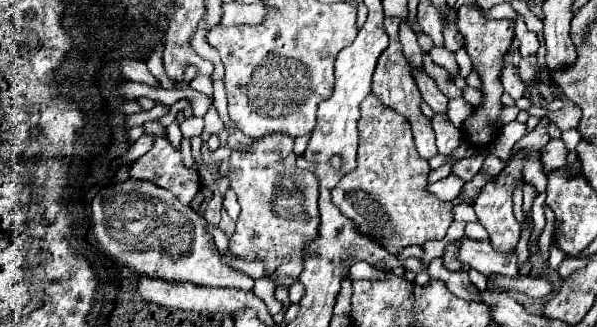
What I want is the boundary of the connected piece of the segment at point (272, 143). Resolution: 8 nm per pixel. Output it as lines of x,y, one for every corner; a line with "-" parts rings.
273,134
257,138
247,154
233,152
231,156
231,188
237,192
241,214
237,230
229,240
229,250
247,260
263,260
265,276
275,280
275,286
291,286
303,270
303,254
309,242
317,238
319,216
319,186
317,176
295,166
293,138

